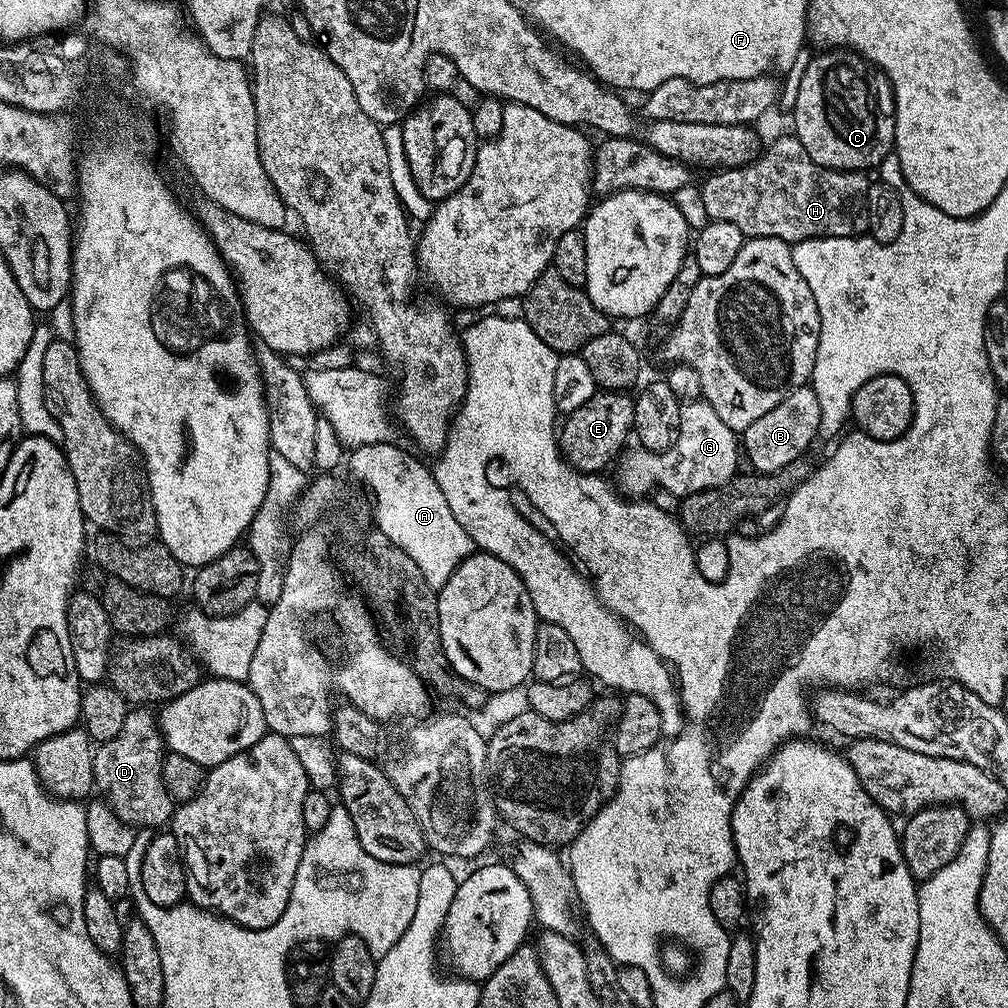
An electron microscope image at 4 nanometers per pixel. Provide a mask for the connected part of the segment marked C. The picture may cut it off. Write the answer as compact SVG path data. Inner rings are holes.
M824 50L811 61L810 59L804 65L804 73L802 74L802 82L798 82L798 98L796 104L791 110L790 119L796 123L794 134L802 142L802 146L806 150L806 154L810 154L810 158L814 158L814 162L818 162L827 168L839 168L841 172L864 172L872 168L879 169L880 164L890 155L896 143L896 99L892 96L892 85L888 82L888 77L869 64L863 56L851 50Z

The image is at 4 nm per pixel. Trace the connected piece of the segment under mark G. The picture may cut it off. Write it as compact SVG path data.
M703 398L681 403L680 433L670 450L651 452L639 446L633 448L633 452L625 451L615 465L615 483L628 498L647 497L657 488L664 488L678 497L717 488L733 480L738 475L739 468L736 467L740 460L742 464L742 448L737 433L718 418L718 410Z

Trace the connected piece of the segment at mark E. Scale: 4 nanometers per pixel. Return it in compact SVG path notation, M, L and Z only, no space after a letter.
M598 390L590 398L590 402L582 402L582 406L578 406L578 410L567 413L563 417L562 423L558 428L558 443L560 452L564 459L572 464L579 472L594 472L597 474L605 471L604 467L608 463L611 465L625 451L628 436L633 435L634 429L634 406L635 399L624 390Z

